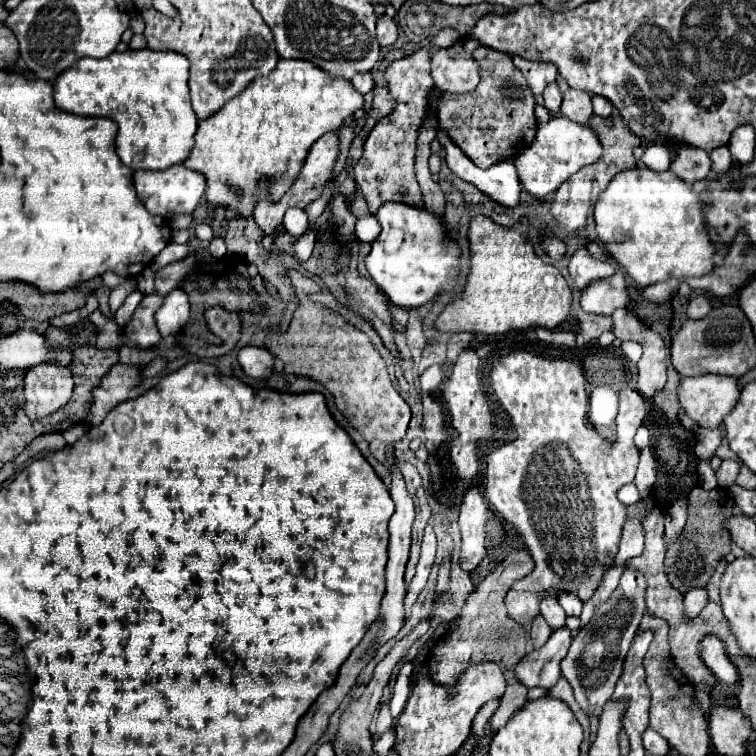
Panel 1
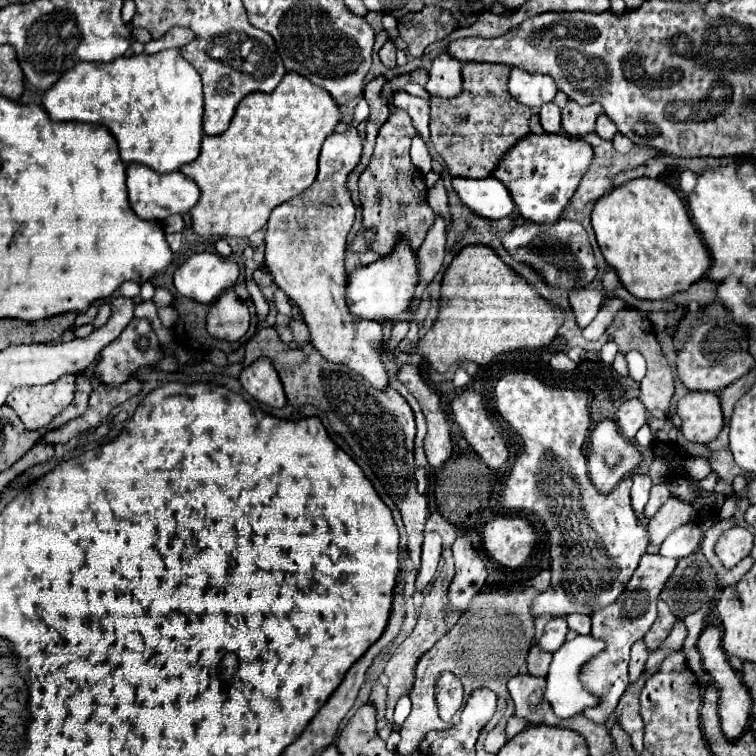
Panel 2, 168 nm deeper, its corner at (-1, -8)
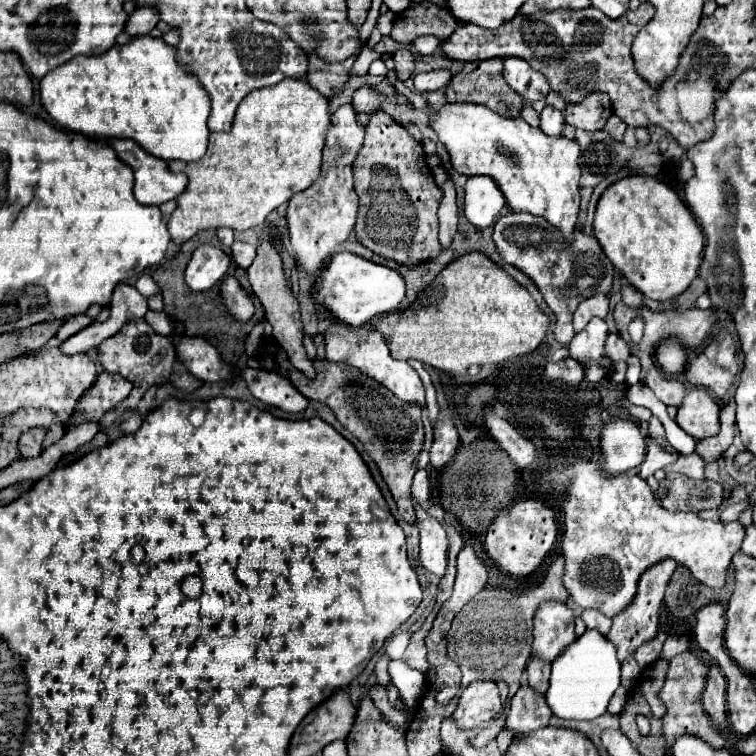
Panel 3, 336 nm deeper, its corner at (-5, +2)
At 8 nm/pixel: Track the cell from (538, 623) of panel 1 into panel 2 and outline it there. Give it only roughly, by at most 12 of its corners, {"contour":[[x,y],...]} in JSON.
{"contour":[[534,645],[528,653],[528,673],[546,675],[552,653]]}

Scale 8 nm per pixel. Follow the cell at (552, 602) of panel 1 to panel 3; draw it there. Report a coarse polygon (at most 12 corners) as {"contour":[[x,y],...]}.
{"contour":[[566,603],[534,613],[532,657],[552,663],[576,641]]}

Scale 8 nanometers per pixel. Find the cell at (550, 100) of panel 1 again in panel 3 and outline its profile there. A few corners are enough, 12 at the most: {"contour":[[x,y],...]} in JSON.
{"contour":[[546,105],[540,129],[546,135],[562,135],[564,115]]}

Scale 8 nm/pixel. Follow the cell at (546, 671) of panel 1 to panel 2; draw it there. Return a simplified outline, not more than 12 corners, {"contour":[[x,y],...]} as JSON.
{"contour":[[518,673],[508,681],[516,715],[542,723],[550,703],[544,677]]}

